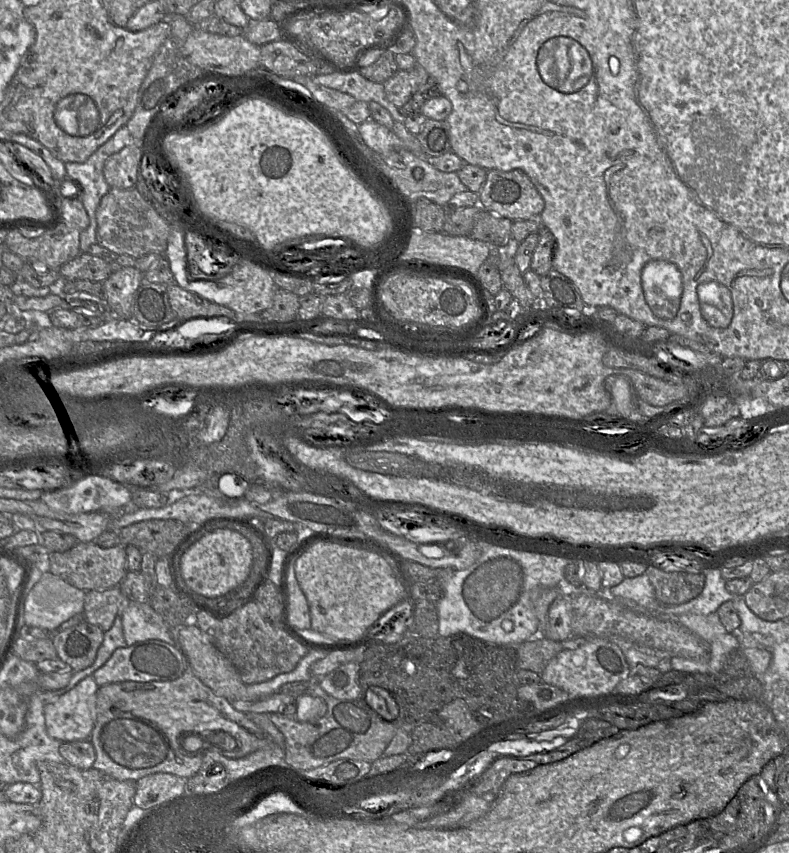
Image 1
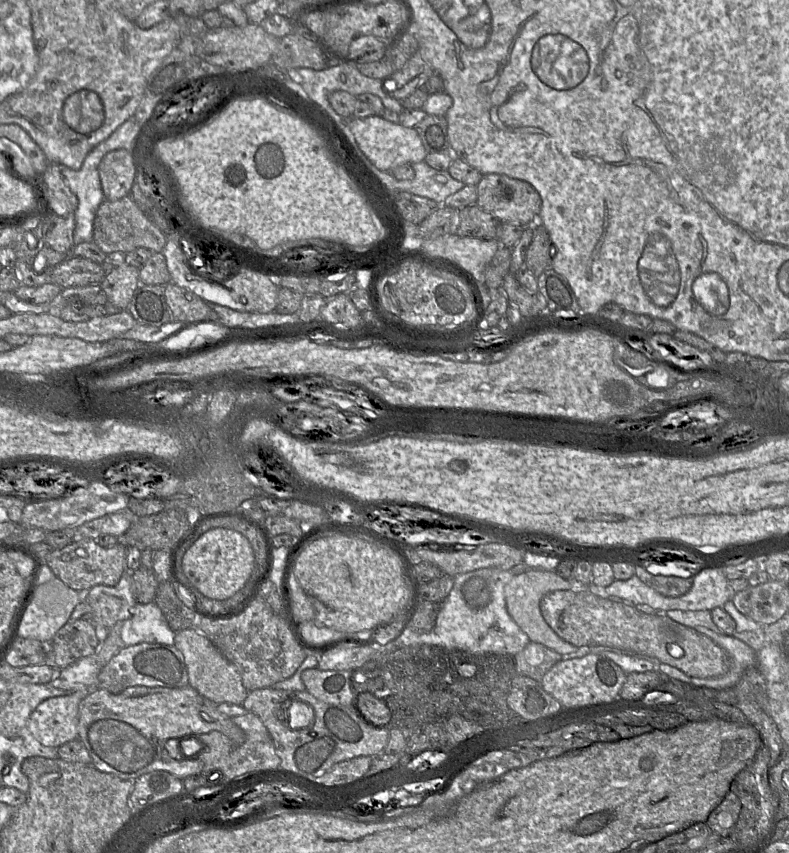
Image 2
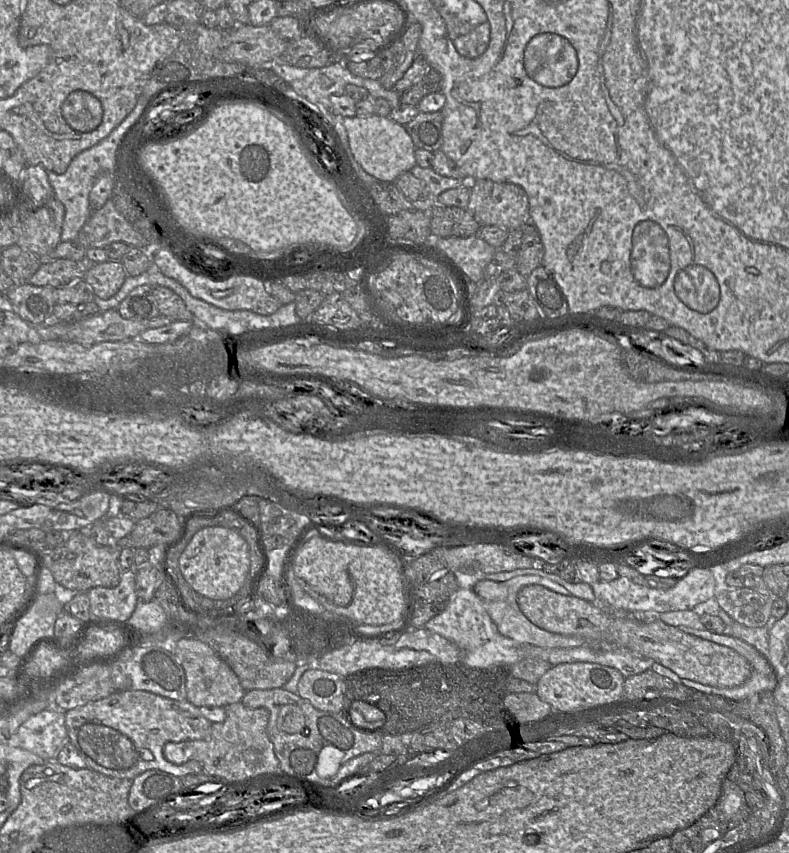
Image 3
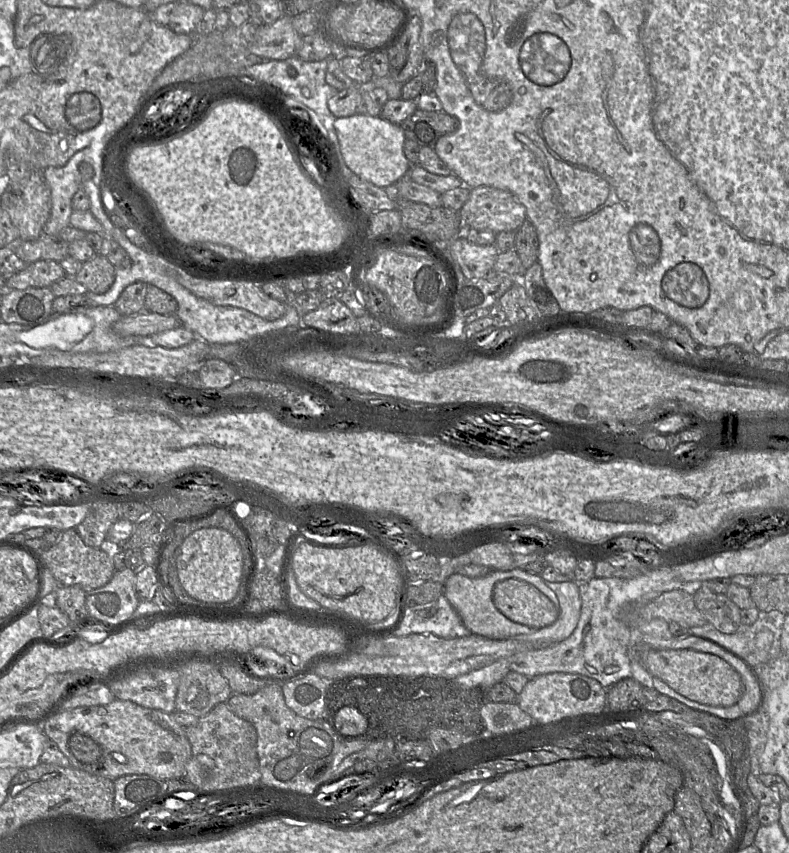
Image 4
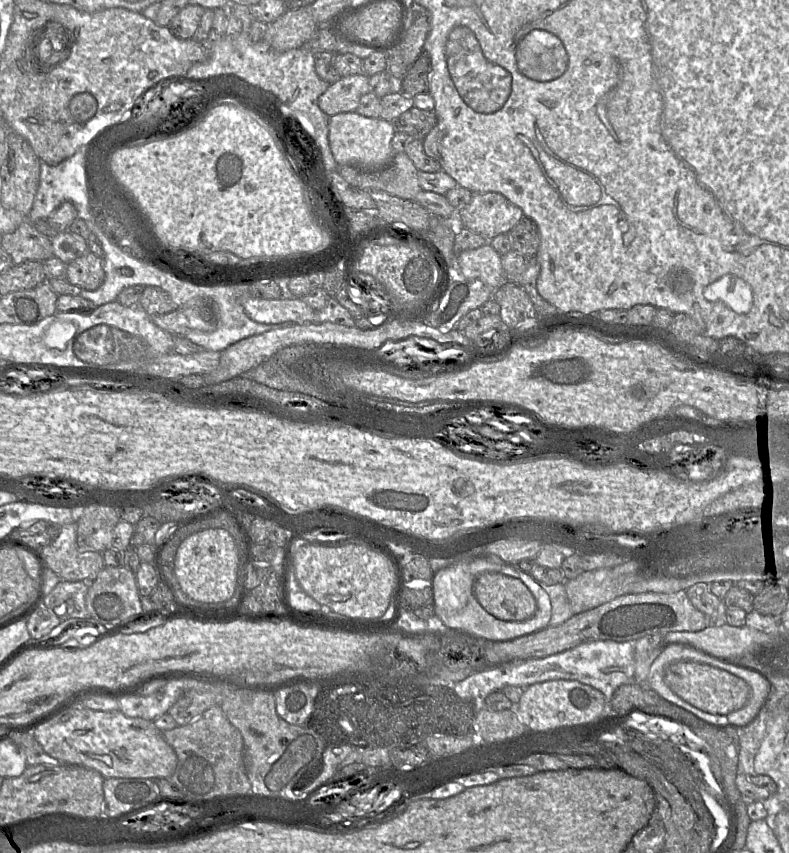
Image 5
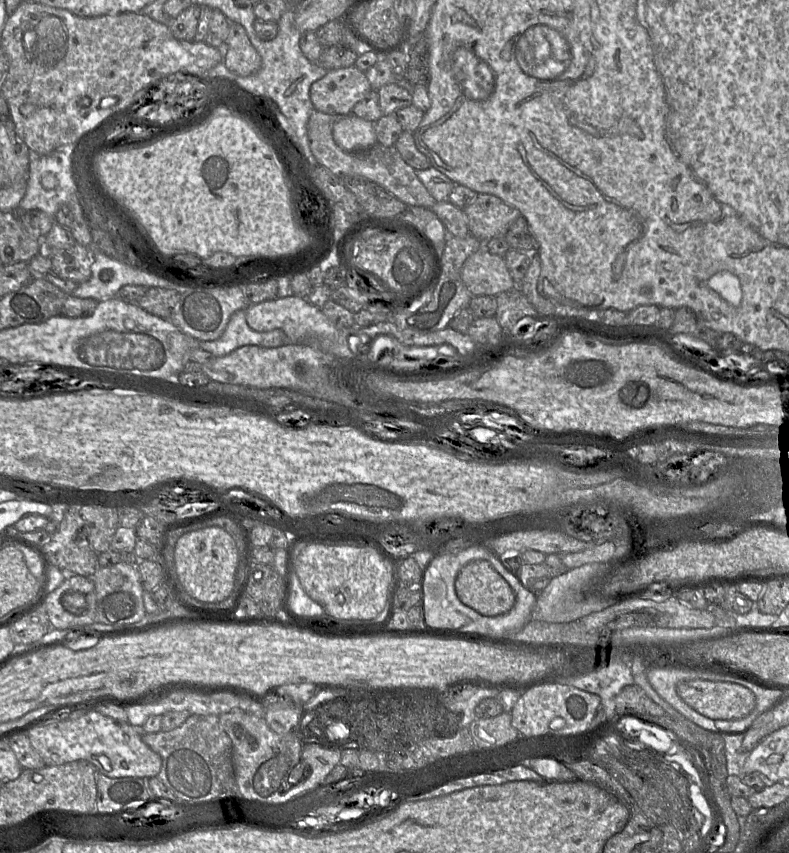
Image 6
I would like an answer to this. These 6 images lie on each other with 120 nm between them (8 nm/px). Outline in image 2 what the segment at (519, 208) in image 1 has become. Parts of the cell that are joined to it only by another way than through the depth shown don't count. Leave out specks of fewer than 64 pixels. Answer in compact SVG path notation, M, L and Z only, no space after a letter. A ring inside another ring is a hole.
M486 174L482 176L476 188L476 205L490 213L499 223L519 223L522 226L537 223L541 209L541 198L528 182L503 174Z

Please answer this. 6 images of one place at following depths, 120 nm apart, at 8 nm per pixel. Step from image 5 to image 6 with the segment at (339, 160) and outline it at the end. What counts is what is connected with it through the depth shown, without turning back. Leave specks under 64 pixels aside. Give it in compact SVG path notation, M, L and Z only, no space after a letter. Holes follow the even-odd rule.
M349 114L335 122L332 136L335 143L343 150L365 151L378 142L374 124Z

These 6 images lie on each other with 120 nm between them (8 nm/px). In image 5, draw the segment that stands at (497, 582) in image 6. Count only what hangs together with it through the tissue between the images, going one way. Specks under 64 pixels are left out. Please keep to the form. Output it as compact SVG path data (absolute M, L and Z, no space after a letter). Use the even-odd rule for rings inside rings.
M481 573L473 583L473 594L487 613L503 621L525 621L536 612L536 601L526 585L504 574Z

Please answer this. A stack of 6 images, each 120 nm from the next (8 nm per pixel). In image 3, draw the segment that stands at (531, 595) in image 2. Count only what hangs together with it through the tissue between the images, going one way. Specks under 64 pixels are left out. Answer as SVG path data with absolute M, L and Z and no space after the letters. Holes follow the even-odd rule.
M520 575L502 582L492 580L481 580L474 585L473 590L485 603L485 609L488 612L494 624L496 625L496 628L498 629L499 633L505 637L508 637L519 643L529 643L531 645L535 645L542 648L579 647L587 643L587 640L583 637L574 637L558 633L552 633L543 630L531 623L520 611L519 606L517 604L518 592L523 587L528 585L540 585L558 594L572 595L580 599L586 600L588 602L593 602L595 600L595 595L592 588L570 587L569 589L568 587L563 587L560 584L548 578L536 575Z

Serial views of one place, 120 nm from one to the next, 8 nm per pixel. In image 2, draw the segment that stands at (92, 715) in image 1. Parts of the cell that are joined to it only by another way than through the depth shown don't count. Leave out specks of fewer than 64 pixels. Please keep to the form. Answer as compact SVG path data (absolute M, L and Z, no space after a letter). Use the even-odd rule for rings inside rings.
M71 691L69 695L52 697L41 702L28 720L28 728L32 735L42 745L55 748L78 739L79 704L90 691Z

